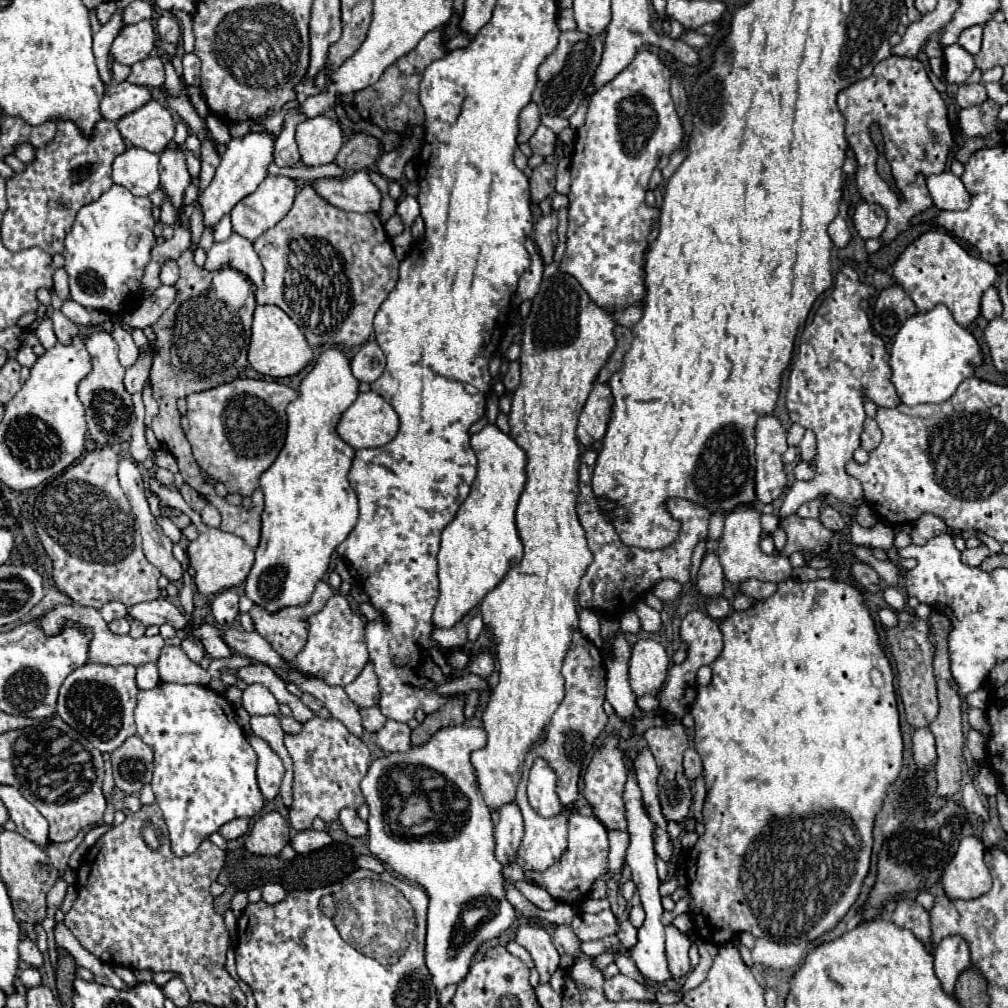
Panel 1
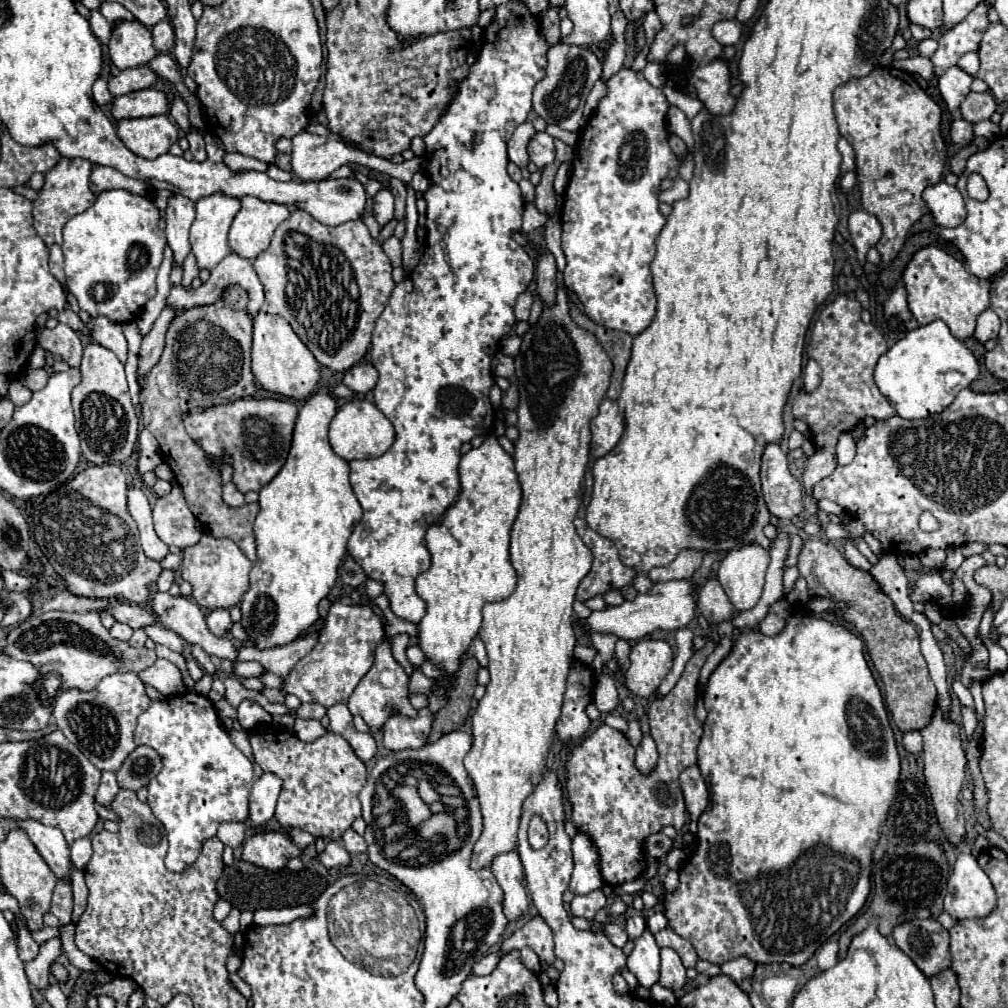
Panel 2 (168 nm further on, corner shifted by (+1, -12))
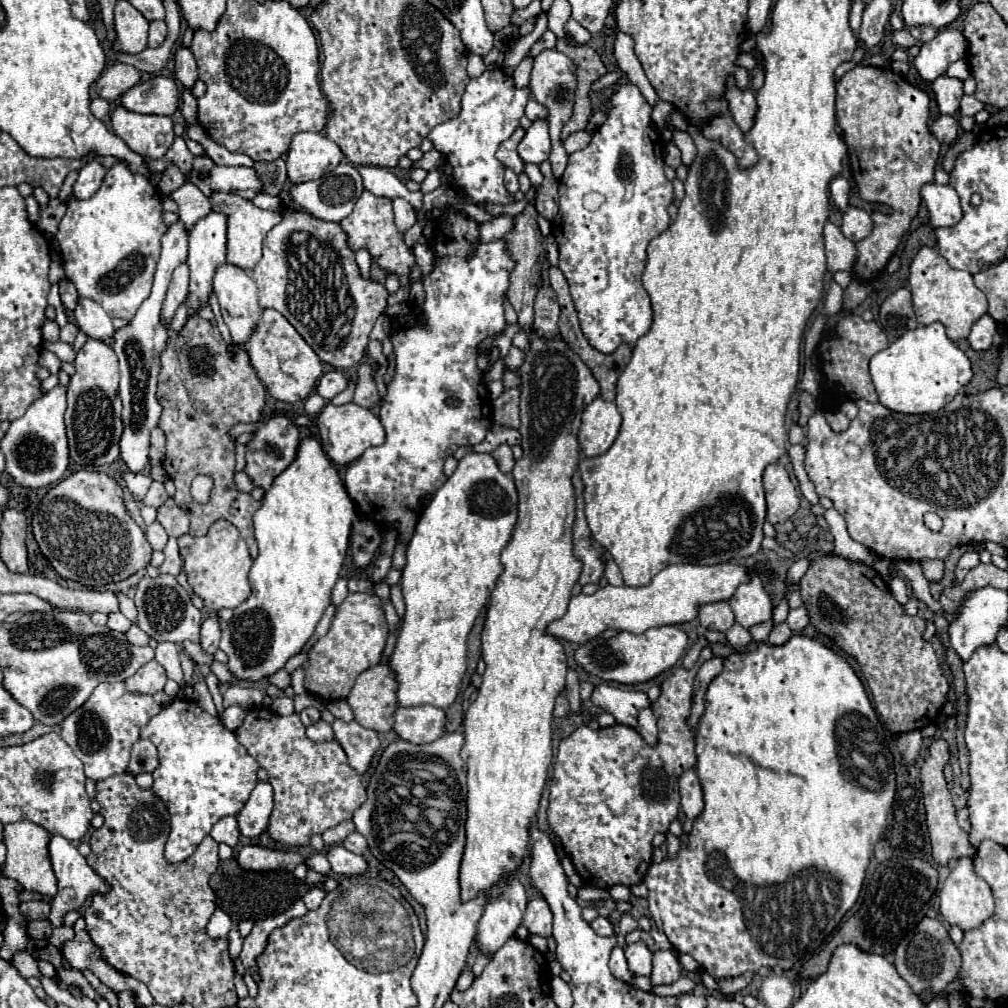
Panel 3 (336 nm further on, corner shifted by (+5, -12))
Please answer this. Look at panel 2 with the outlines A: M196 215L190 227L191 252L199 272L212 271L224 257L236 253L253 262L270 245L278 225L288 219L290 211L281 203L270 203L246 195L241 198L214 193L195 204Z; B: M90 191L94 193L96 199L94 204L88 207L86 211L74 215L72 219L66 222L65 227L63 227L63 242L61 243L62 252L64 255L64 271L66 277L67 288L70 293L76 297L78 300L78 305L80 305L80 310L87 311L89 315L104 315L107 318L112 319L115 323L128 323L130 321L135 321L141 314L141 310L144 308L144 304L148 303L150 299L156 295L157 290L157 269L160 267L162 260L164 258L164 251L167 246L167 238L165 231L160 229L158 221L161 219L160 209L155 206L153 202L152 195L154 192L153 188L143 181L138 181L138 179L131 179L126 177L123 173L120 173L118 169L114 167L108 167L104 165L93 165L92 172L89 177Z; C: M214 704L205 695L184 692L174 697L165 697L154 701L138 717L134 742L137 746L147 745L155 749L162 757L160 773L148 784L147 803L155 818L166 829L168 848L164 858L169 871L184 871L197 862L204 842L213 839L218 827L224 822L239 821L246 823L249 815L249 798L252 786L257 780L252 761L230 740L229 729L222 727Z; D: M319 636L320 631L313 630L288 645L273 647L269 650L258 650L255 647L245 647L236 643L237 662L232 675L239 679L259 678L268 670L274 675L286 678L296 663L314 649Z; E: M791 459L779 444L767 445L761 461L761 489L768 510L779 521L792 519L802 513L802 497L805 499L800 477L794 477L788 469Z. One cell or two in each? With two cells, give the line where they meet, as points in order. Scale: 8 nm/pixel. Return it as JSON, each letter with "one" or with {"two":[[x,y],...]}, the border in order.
{"A":{"two":[[239,198],[240,206],[228,230],[228,245],[231,251]]},"B":{"two":[[97,196],[103,190],[110,188],[123,188],[137,194],[151,196]]},"C":"one","D":{"two":[[237,661],[257,660],[266,669]]},"E":"one"}

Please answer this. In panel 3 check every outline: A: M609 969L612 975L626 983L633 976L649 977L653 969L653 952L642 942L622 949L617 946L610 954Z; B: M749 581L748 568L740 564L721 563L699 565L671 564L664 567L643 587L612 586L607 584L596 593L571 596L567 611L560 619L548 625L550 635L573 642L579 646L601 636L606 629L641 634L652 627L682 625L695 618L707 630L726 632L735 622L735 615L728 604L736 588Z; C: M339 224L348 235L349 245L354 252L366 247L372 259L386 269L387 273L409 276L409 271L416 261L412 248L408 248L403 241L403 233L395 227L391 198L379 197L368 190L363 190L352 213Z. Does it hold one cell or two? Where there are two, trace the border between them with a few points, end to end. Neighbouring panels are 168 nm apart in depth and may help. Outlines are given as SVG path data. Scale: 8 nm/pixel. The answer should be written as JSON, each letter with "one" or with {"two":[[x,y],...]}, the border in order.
{"A":{"two":[[623,949],[627,968],[633,975]]},"B":{"two":[[727,601],[715,600],[706,602],[697,610],[697,617]]},"C":"one"}

